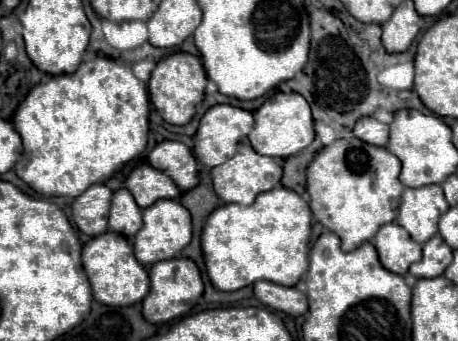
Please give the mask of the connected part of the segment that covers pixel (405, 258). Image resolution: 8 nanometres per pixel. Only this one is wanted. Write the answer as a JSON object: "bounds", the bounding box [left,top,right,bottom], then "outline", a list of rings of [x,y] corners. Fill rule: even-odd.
{"bounds":[374,223,422,275],"outline":[[[398,223],[384,225],[374,237],[374,247],[382,267],[396,275],[406,275],[408,267],[422,257],[422,245],[412,241],[408,231]]]}

